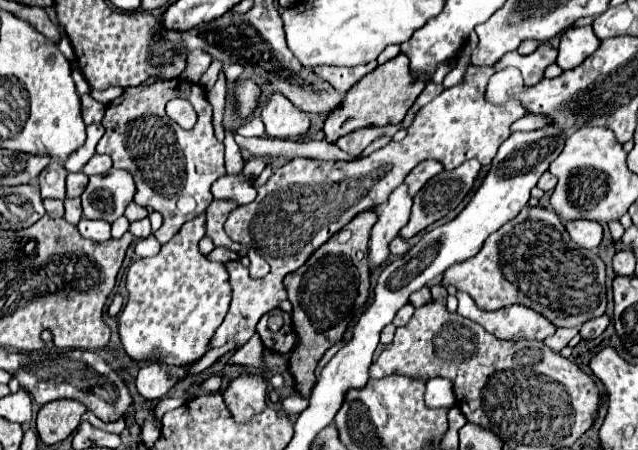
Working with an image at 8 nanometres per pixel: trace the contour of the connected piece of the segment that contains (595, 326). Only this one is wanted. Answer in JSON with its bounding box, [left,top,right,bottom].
[581,314,609,340]

